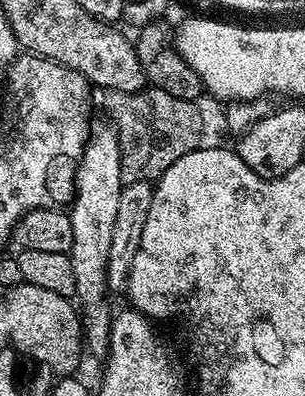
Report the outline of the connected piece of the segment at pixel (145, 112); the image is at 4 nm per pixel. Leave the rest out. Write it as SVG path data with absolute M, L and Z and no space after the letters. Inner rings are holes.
M146 87L139 92L106 90L103 107L117 132L120 144L120 179L122 186L158 179L160 175L193 149L200 146L202 110L189 100L179 100L167 91Z

